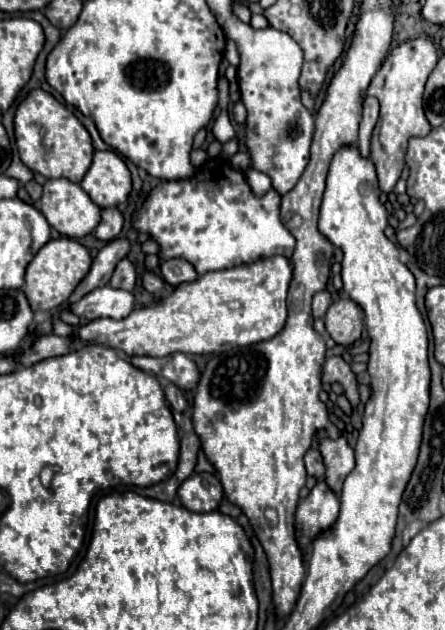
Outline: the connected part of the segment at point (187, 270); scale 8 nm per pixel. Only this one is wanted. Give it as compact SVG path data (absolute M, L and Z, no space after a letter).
M170 258L170 260L164 260L160 264L160 272L162 272L162 278L168 282L168 284L180 284L184 280L196 280L198 274L194 270L194 266L184 260L184 258Z

